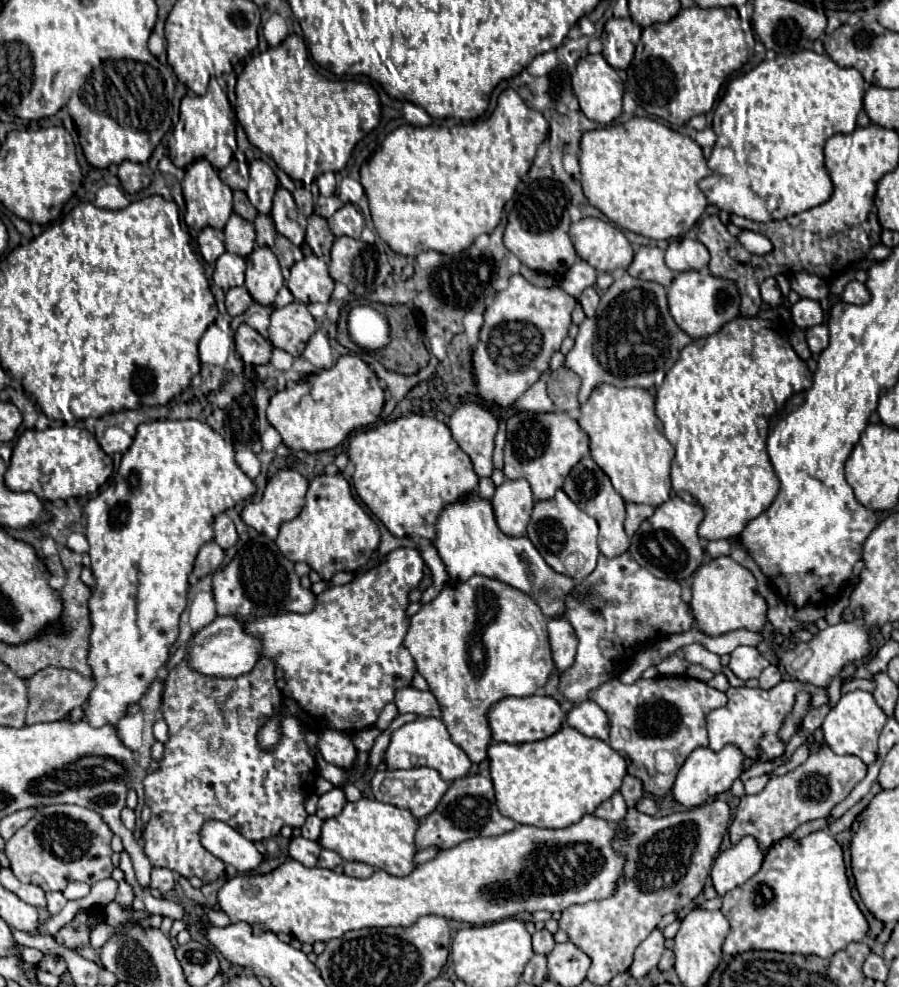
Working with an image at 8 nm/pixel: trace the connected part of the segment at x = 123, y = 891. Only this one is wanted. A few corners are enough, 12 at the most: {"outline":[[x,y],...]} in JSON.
{"outline":[[119,882],[115,900],[121,906],[131,906],[133,888],[125,882]]}

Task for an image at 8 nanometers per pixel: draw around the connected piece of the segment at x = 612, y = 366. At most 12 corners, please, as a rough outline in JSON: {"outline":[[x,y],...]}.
{"outline":[[623,274],[579,324],[565,366],[599,384],[659,386],[691,338],[665,288]]}

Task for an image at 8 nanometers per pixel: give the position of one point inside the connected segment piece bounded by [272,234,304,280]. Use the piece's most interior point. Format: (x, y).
(287, 253)

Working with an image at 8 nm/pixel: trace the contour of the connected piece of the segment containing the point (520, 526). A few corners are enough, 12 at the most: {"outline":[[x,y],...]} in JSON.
{"outline":[[527,480],[503,482],[491,498],[499,528],[525,536],[533,512]]}

